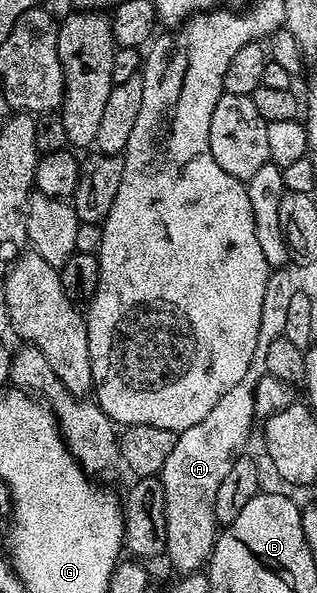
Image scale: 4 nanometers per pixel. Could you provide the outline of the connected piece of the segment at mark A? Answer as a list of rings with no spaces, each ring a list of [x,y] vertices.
[[[273,269],[264,290],[260,330],[257,332],[256,349],[248,373],[228,393],[221,396],[212,410],[194,426],[179,433],[173,456],[162,467],[160,479],[165,486],[166,498],[166,551],[171,569],[179,575],[193,575],[209,561],[217,540],[218,523],[215,518],[216,495],[220,485],[241,452],[252,428],[255,417],[255,390],[268,374],[268,346],[285,333],[289,303],[296,292],[289,269]]]

